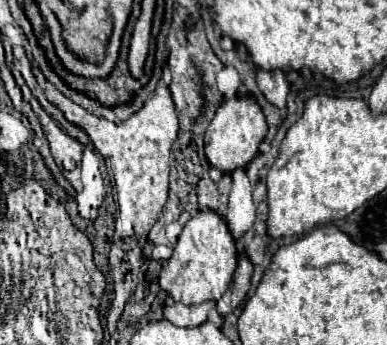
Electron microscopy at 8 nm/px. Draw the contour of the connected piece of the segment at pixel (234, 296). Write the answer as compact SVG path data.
M241 254L237 262L237 270L233 274L233 282L229 284L229 290L223 294L223 298L217 302L217 312L221 316L227 316L243 302L251 284L251 274L253 274L253 264L245 254Z

